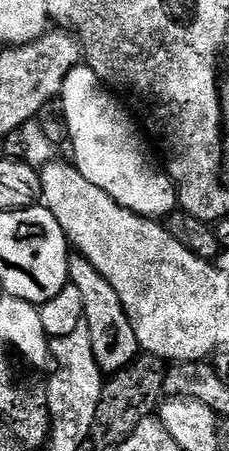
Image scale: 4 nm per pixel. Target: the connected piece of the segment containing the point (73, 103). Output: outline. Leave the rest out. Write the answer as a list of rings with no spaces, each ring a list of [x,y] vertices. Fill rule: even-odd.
[[[79,65],[64,77],[60,102],[68,121],[68,147],[74,150],[72,162],[96,189],[104,189],[118,206],[146,219],[162,221],[176,210],[178,191],[165,170],[157,171],[146,160],[142,152],[143,132],[135,116],[107,90],[92,68]]]

